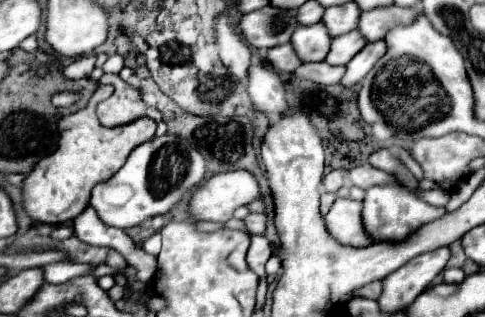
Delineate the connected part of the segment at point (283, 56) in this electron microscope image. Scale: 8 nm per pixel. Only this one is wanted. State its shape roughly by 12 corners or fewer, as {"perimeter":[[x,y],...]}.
{"perimeter":[[290,43],[268,49],[266,59],[276,71],[292,73],[302,65]]}

